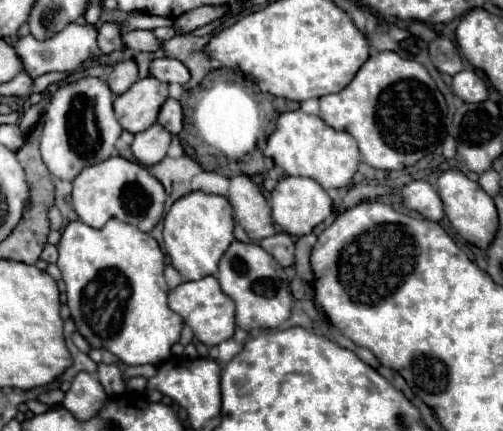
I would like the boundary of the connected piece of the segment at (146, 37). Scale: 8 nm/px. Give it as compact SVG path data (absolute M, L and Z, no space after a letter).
M130 30L122 34L122 42L126 48L134 50L134 52L154 52L158 50L162 44L154 38L154 34L150 30Z

